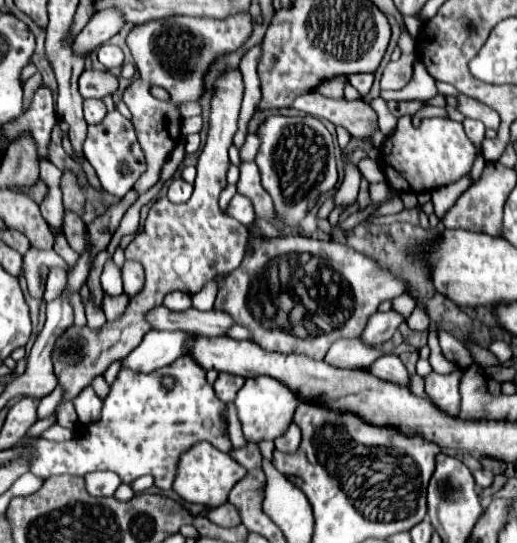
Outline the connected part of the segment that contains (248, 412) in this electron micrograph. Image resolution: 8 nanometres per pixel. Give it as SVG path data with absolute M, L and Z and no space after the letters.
M256 377L256 379L246 379L246 383L242 385L242 389L238 391L234 405L238 409L238 419L242 423L242 431L246 441L252 443L260 443L264 439L274 441L276 437L282 437L282 433L286 433L288 425L292 423L292 415L298 407L298 397L280 381L272 379L272 377Z

